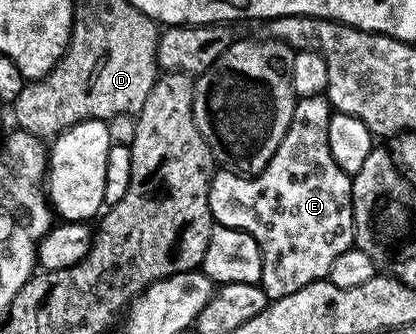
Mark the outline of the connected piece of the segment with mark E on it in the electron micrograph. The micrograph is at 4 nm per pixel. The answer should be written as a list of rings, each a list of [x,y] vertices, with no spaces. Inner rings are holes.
[[[322,94],[299,97],[294,104],[292,124],[276,156],[260,173],[253,176],[233,174],[219,169],[210,179],[208,204],[210,214],[219,226],[248,232],[256,240],[262,253],[261,288],[267,299],[283,298],[313,282],[323,281],[332,268],[332,260],[340,252],[354,246],[354,213],[352,212],[351,175],[346,174],[332,160],[332,148],[328,148],[328,120],[332,113],[330,102]]]

